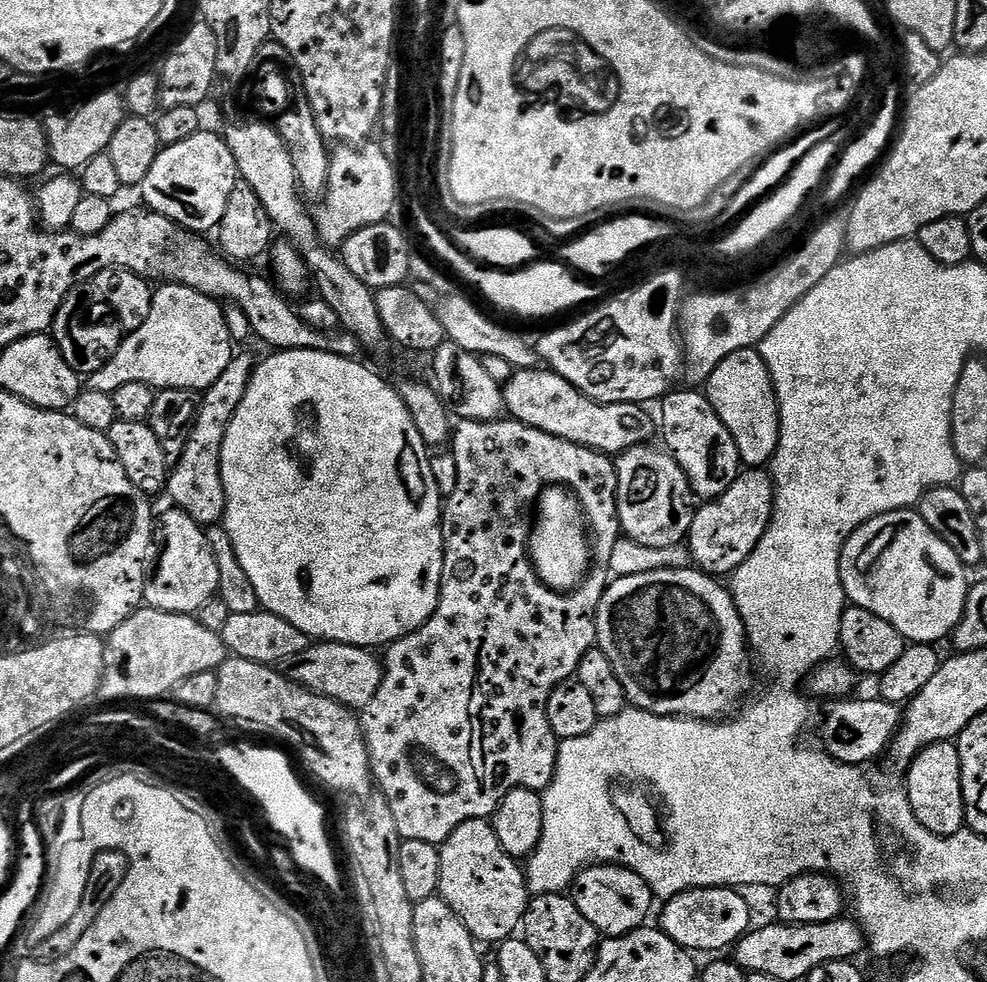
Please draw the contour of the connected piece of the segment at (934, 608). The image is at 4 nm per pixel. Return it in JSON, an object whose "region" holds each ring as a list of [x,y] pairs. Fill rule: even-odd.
{"region":[[[905,510],[882,514],[854,530],[842,550],[840,559],[840,577],[844,587],[844,595],[849,605],[870,610],[870,614],[878,614],[894,630],[904,636],[905,641],[913,644],[935,645],[936,640],[951,637],[956,631],[956,624],[962,618],[964,607],[968,601],[970,587],[969,573],[964,564],[958,562],[958,554],[926,526],[919,511]]]}

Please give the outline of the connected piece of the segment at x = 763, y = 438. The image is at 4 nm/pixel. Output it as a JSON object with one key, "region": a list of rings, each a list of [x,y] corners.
{"region":[[[756,348],[734,350],[734,354],[722,358],[722,362],[714,366],[702,391],[718,418],[722,418],[722,426],[730,430],[730,438],[734,438],[734,446],[738,446],[741,465],[748,468],[771,465],[780,437],[780,403],[776,401],[770,370],[762,354]]]}

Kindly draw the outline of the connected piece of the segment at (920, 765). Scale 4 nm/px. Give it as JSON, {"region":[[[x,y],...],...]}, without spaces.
{"region":[[[955,743],[932,744],[914,758],[906,770],[908,801],[922,826],[939,836],[953,836],[965,827],[960,750]]]}

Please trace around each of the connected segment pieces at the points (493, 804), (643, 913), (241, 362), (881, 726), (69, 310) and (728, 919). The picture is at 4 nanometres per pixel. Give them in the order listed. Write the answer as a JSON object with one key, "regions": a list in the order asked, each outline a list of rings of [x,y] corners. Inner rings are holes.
{"regions":[[[[501,418],[498,420],[460,420],[455,425],[454,431],[450,437],[450,451],[454,462],[458,466],[458,486],[454,486],[454,494],[446,497],[442,504],[442,531],[444,533],[444,565],[442,566],[442,578],[440,579],[440,597],[438,598],[438,606],[434,610],[432,617],[426,621],[417,632],[411,632],[409,636],[404,636],[401,640],[395,640],[393,644],[387,645],[386,652],[388,657],[383,657],[382,663],[384,666],[384,677],[382,678],[382,686],[378,686],[378,694],[374,694],[374,698],[370,698],[368,705],[359,713],[358,719],[360,722],[360,729],[364,732],[364,741],[366,742],[366,750],[368,751],[368,761],[372,767],[372,779],[375,787],[378,789],[379,795],[386,798],[386,802],[390,806],[390,814],[394,814],[394,823],[398,825],[398,834],[401,840],[417,840],[418,842],[430,842],[434,845],[441,845],[444,841],[450,838],[450,834],[462,822],[467,820],[482,820],[491,817],[495,812],[496,807],[502,802],[502,798],[506,798],[506,794],[510,794],[510,790],[515,788],[529,788],[535,792],[543,793],[547,788],[548,783],[554,778],[556,773],[556,749],[558,741],[554,730],[550,730],[550,718],[546,714],[546,706],[550,694],[561,684],[564,680],[573,679],[578,670],[578,662],[582,662],[582,654],[586,654],[586,650],[597,647],[596,642],[596,611],[602,602],[602,598],[606,594],[610,583],[610,573],[607,567],[610,562],[610,553],[614,550],[614,542],[622,539],[620,531],[620,519],[618,518],[618,498],[616,491],[618,490],[618,478],[616,477],[616,465],[613,457],[605,456],[603,452],[595,452],[586,446],[578,446],[574,442],[566,442],[566,438],[558,438],[546,434],[542,430],[538,430],[534,426],[526,426],[522,422],[511,418]],[[562,487],[568,489],[577,500],[580,501],[580,507],[584,509],[584,519],[587,523],[590,533],[590,543],[594,553],[595,563],[600,563],[600,568],[593,567],[588,575],[584,577],[583,584],[579,588],[573,588],[570,592],[556,592],[552,588],[548,588],[540,581],[540,576],[536,573],[536,568],[532,565],[532,557],[528,554],[528,537],[532,534],[532,526],[534,523],[533,517],[530,513],[533,511],[534,505],[539,501],[540,495],[544,493],[546,488]]],[[[589,864],[572,881],[570,895],[574,906],[595,926],[601,937],[621,936],[645,927],[652,912],[652,887],[634,870],[620,864]]],[[[240,354],[233,355],[230,366],[226,366],[226,370],[222,370],[218,382],[214,382],[210,388],[203,389],[200,396],[200,409],[196,415],[194,426],[186,438],[186,446],[182,450],[182,454],[175,457],[168,474],[166,496],[172,499],[171,503],[175,507],[190,514],[190,518],[194,518],[194,522],[198,522],[202,526],[216,526],[224,519],[226,490],[222,482],[222,446],[226,442],[226,430],[230,430],[230,422],[234,418],[238,406],[242,406],[242,398],[246,398],[246,390],[248,383],[252,380],[253,371],[254,360],[248,356],[240,356]]],[[[836,698],[820,720],[820,740],[823,751],[843,764],[868,766],[871,760],[885,755],[892,739],[900,731],[902,723],[901,705],[891,704],[879,698],[873,700],[852,700]]],[[[81,286],[70,290],[70,294],[62,302],[56,320],[50,329],[58,350],[62,350],[62,358],[70,362],[70,366],[81,376],[93,376],[114,354],[118,354],[118,346],[125,338],[124,327],[118,322],[114,310],[98,294],[95,286]]],[[[732,886],[690,888],[687,892],[673,896],[663,905],[664,913],[658,921],[659,927],[675,944],[680,944],[693,953],[723,953],[720,952],[723,948],[731,949],[754,924],[752,908],[740,892],[743,891]]]]}

